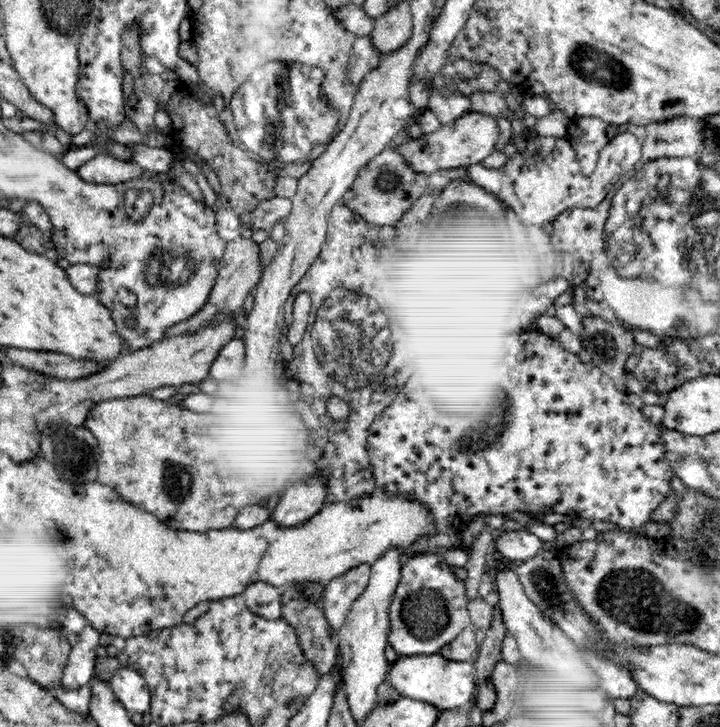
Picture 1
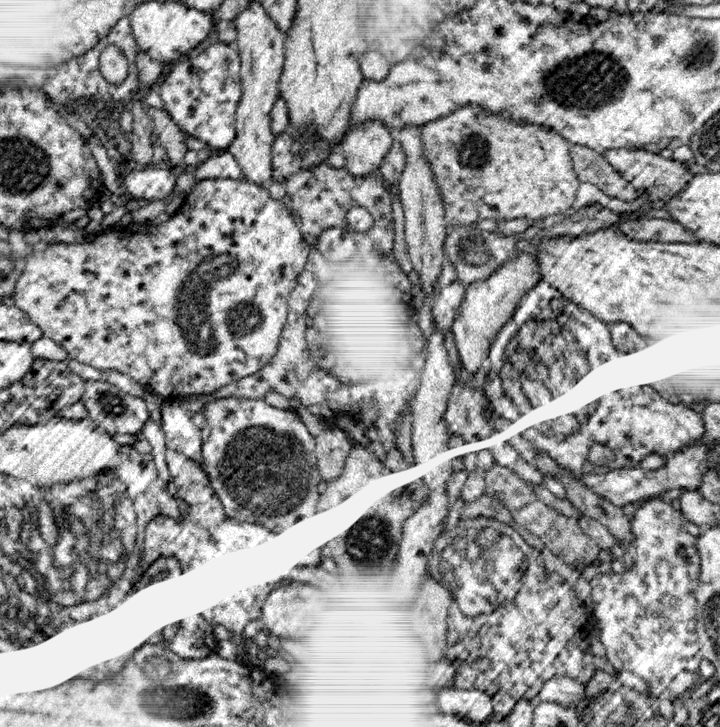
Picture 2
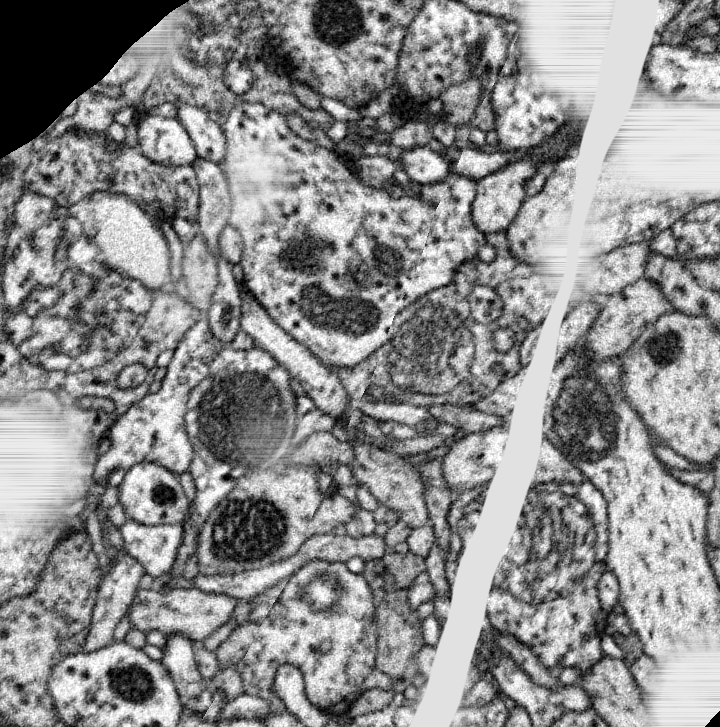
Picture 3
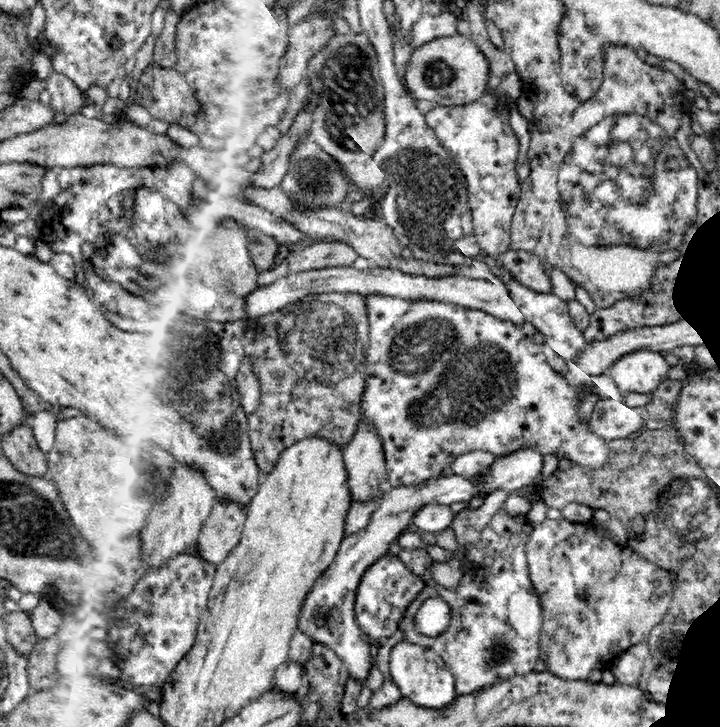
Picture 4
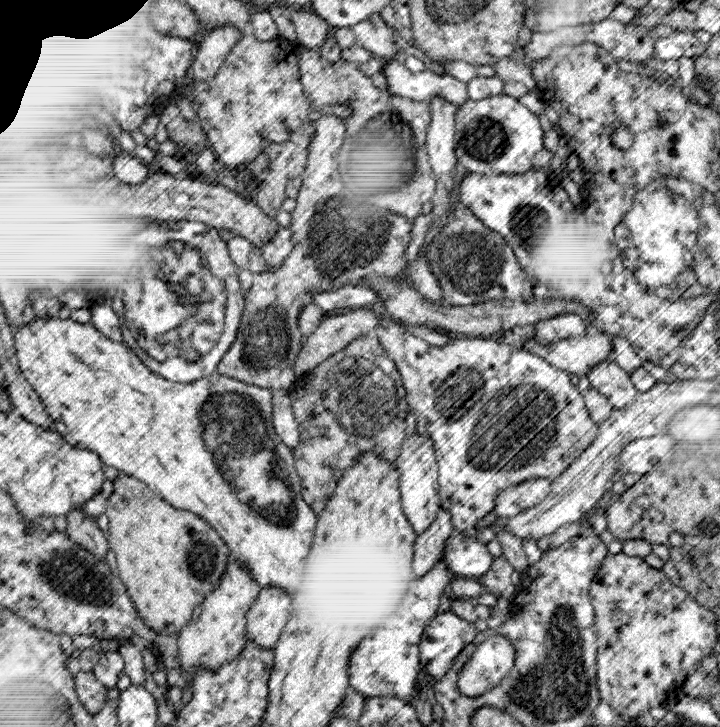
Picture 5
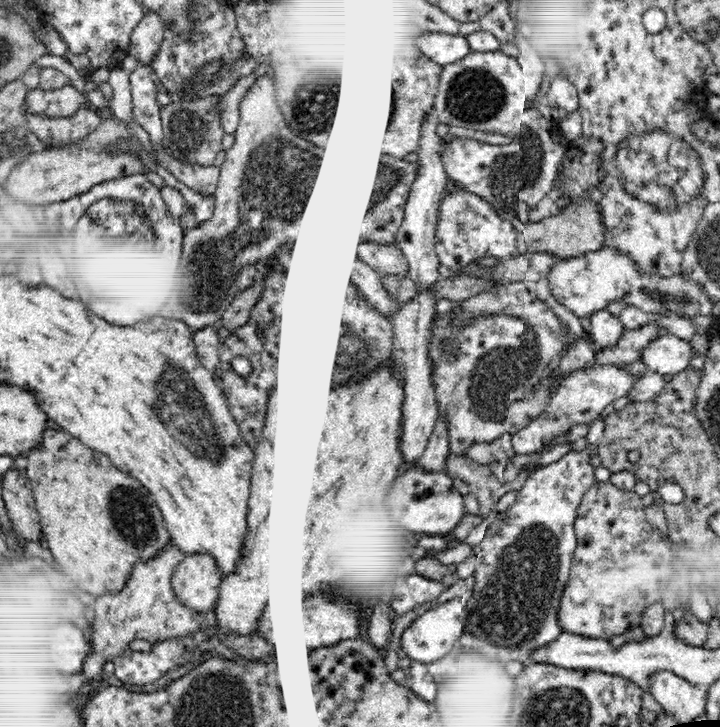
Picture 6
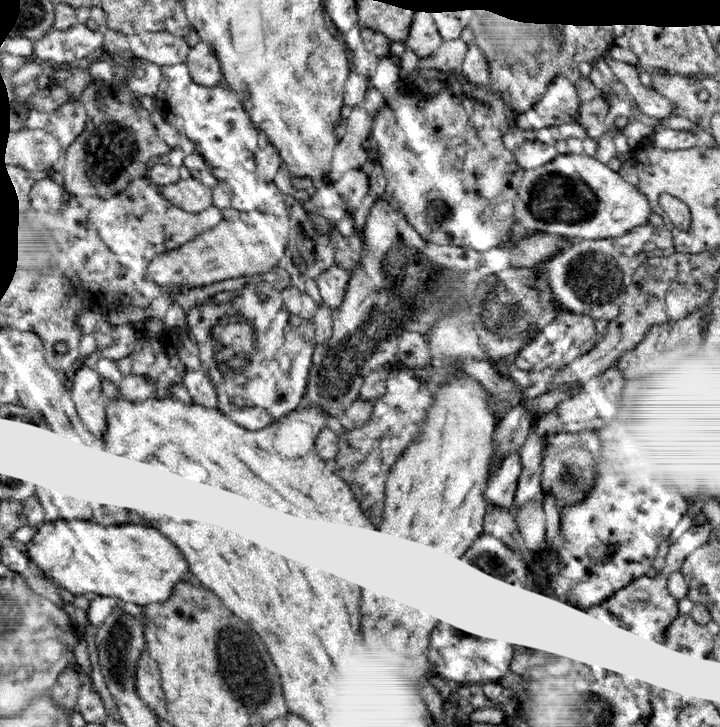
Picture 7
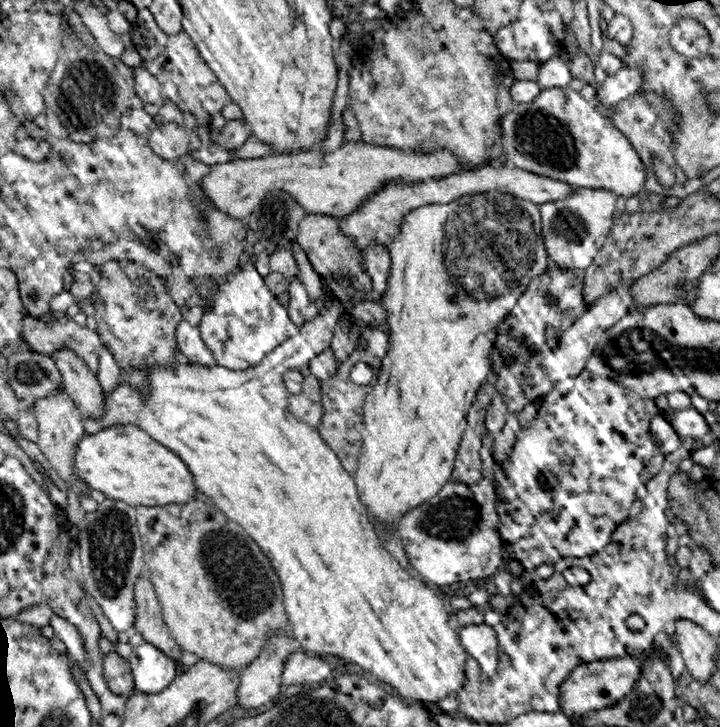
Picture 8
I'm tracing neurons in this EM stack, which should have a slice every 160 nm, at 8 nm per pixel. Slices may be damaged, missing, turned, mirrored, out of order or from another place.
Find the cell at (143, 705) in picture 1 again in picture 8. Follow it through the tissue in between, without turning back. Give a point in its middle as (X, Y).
(154, 671)

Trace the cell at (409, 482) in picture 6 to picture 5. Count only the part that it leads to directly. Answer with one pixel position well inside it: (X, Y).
(467, 556)

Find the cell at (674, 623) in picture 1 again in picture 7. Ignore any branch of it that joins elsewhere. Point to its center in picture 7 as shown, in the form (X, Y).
(683, 725)

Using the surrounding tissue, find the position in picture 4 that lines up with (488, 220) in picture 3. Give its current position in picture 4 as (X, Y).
(359, 475)

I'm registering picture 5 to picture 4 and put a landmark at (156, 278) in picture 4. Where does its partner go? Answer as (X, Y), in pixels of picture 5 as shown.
(193, 327)

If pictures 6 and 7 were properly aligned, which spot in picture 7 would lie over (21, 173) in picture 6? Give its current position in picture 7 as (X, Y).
(140, 269)

